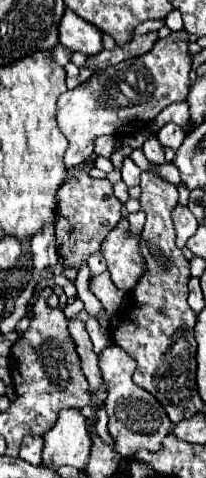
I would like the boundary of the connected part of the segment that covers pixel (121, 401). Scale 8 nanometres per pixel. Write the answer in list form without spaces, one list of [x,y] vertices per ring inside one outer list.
[[[110,345],[100,355],[102,379],[108,385],[108,399],[106,399],[106,411],[110,417],[108,433],[114,439],[116,453],[120,453],[124,459],[128,459],[128,455],[132,455],[132,451],[138,451],[140,447],[148,447],[148,451],[158,451],[162,439],[170,433],[170,427],[172,427],[172,421],[168,419],[160,403],[156,403],[156,399],[148,395],[148,391],[132,383],[134,369],[136,369],[136,363],[132,363],[132,357],[120,351],[120,347]]]

